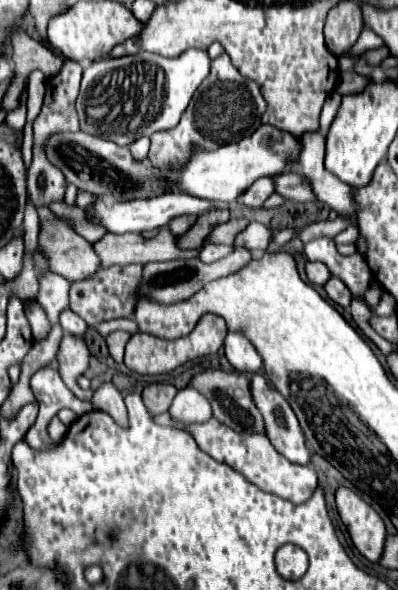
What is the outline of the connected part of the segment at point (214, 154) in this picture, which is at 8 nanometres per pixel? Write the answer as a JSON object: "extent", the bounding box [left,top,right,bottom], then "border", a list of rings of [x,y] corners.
{"extent":[174,125,300,205],"border":[[[260,125],[258,131],[238,143],[228,143],[214,151],[196,149],[192,153],[190,163],[180,171],[174,185],[176,189],[186,191],[190,195],[216,201],[216,205],[228,205],[236,197],[240,197],[256,179],[282,175],[300,155],[300,147],[300,139],[292,133],[280,131],[272,125]]]}

